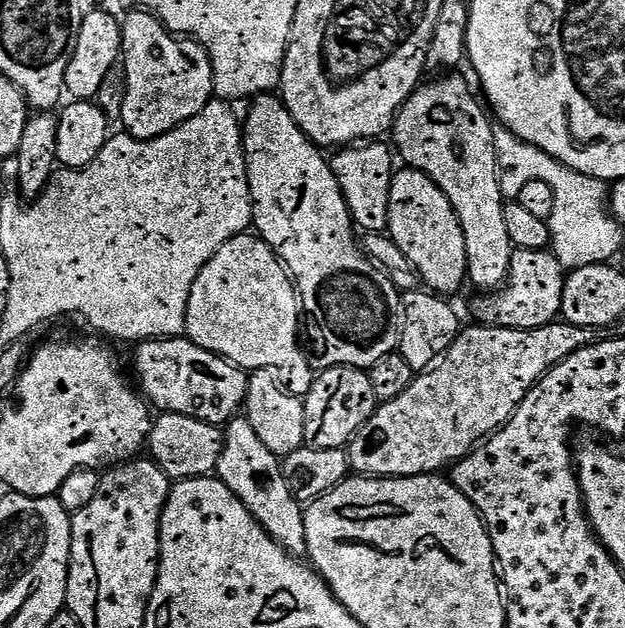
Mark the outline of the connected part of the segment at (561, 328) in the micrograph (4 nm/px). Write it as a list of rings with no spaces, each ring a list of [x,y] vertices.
[[[556,320],[536,330],[510,330],[504,326],[470,325],[471,326],[464,325],[462,329],[460,329],[454,344],[451,345],[450,349],[443,355],[438,365],[426,372],[420,373],[401,396],[382,403],[382,405],[376,409],[375,415],[372,416],[371,419],[363,425],[363,429],[355,435],[353,441],[350,443],[349,453],[351,455],[351,468],[356,475],[370,476],[372,478],[412,478],[418,474],[433,474],[446,471],[448,468],[454,466],[455,463],[466,458],[480,443],[490,438],[492,434],[498,432],[498,430],[515,415],[517,408],[525,400],[525,396],[541,381],[544,374],[548,374],[554,366],[561,364],[566,358],[573,356],[578,350],[586,346],[592,346],[595,342],[600,341],[601,338],[598,329],[588,328],[586,326],[574,326],[572,322],[566,320]]]

